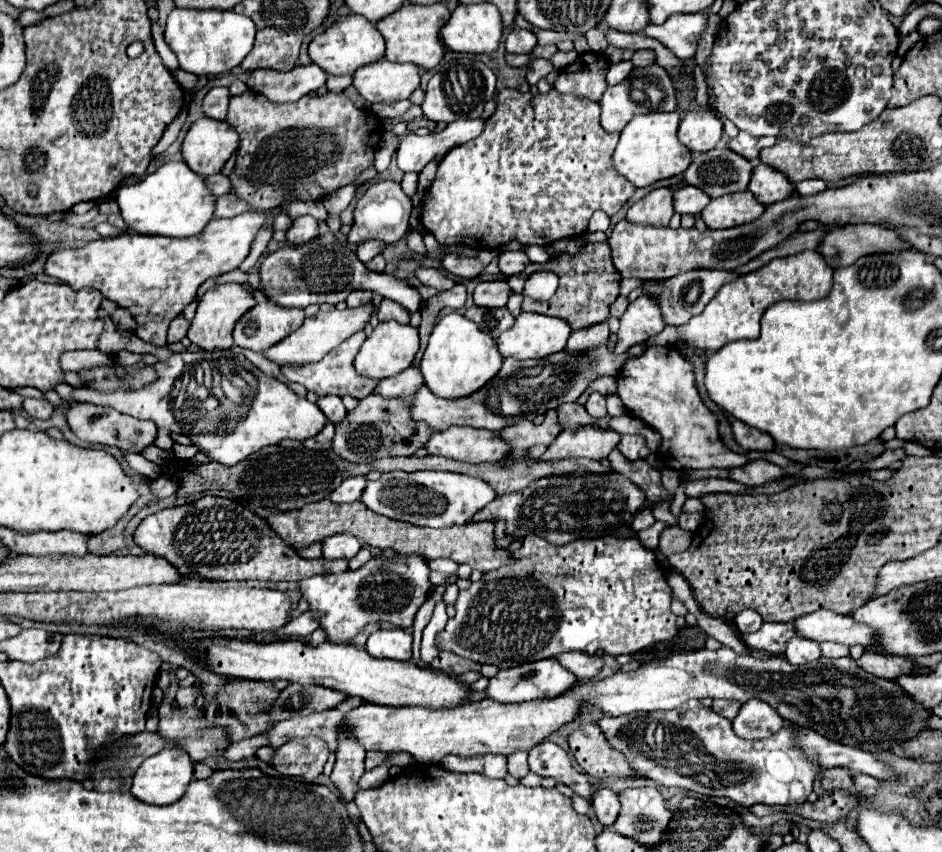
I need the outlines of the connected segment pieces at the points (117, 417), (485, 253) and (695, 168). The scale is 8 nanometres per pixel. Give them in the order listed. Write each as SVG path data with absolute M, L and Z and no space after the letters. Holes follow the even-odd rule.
M75 404L67 412L67 422L71 430L85 442L99 442L99 444L109 444L117 446L121 450L131 450L131 452L141 452L145 446L153 444L157 436L157 428L151 420L139 420L133 416L125 416L113 408L107 406L95 406L95 404Z
M481 250L475 258L467 258L461 254L445 254L441 260L441 266L445 272L451 272L461 278L475 278L493 258L497 256L497 250Z
M713 148L705 156L697 154L691 166L683 172L687 184L705 188L711 198L747 190L751 178L751 162L743 156L731 152L729 148ZM705 168L705 186L699 184L699 170Z

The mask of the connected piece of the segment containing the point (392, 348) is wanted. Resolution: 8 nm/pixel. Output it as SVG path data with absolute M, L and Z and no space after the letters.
M381 322L373 328L373 332L365 338L365 342L361 344L361 350L355 356L355 370L365 376L365 378L373 378L373 380L381 380L381 378L389 378L389 376L397 376L399 372L407 370L415 358L419 350L419 336L417 336L417 328L409 326L409 324L397 324L397 322Z

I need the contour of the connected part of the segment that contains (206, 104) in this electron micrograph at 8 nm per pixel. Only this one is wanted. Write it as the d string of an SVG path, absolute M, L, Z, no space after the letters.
M211 88L209 94L203 100L203 110L209 118L215 120L225 120L227 116L227 106L229 106L231 94L229 88Z

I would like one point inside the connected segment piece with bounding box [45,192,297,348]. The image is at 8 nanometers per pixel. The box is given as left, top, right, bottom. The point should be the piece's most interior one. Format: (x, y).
(151, 276)

